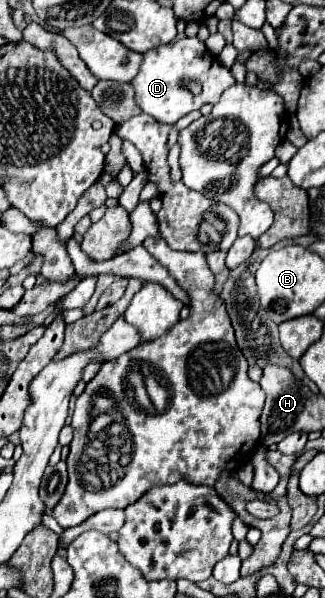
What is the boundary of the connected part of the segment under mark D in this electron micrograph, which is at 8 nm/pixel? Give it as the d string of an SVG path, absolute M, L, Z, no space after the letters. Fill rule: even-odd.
M183 37L177 43L159 45L159 47L147 51L143 57L143 65L131 85L135 87L135 101L143 113L155 117L159 123L173 125L187 113L197 111L207 103L215 105L219 101L221 93L227 87L231 87L233 83L235 83L235 77L231 75L231 71L227 67L223 67L219 63L219 59L207 51L203 41L199 41L197 37ZM185 77L197 79L203 85L203 91L199 95L189 93L181 85L181 81Z

